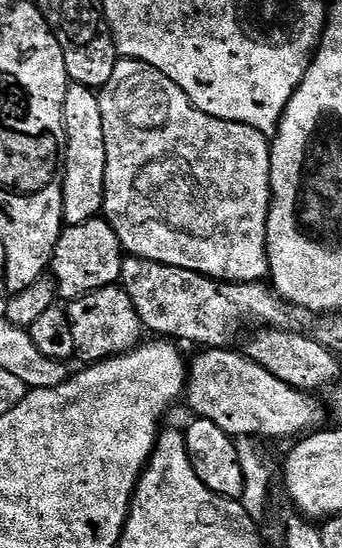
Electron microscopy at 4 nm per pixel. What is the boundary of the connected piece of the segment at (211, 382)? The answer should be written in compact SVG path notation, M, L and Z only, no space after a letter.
M205 348L194 354L197 355L193 362L191 358L187 366L187 399L192 413L211 420L211 424L219 424L234 440L249 440L254 437L252 434L293 440L312 431L321 414L323 418L322 405L320 408L313 400L312 393L283 384L279 376L271 376L267 368L255 364L244 353L236 354L233 348Z

